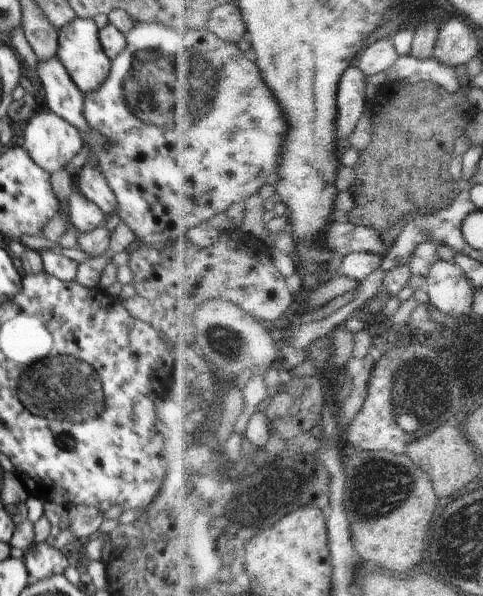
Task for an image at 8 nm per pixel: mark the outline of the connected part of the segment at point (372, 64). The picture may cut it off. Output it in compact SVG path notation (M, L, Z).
M392 38L380 39L363 51L357 64L367 76L376 76L390 70L398 62L400 56Z

